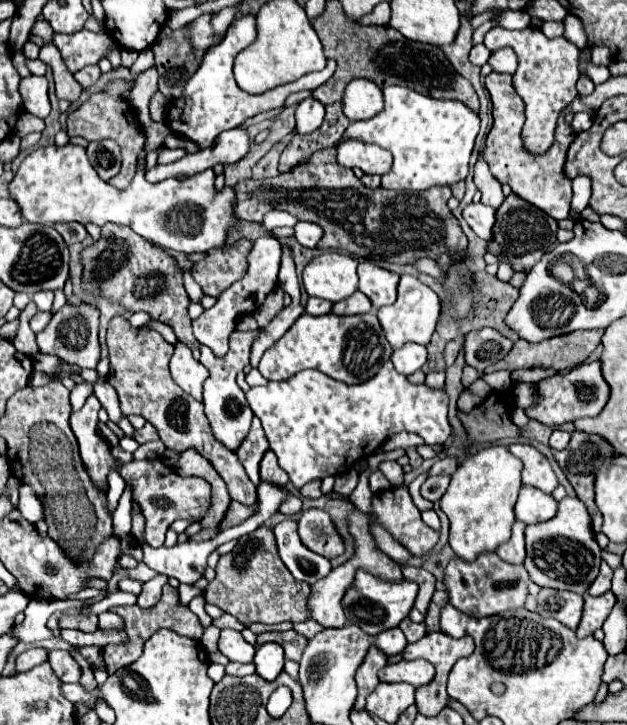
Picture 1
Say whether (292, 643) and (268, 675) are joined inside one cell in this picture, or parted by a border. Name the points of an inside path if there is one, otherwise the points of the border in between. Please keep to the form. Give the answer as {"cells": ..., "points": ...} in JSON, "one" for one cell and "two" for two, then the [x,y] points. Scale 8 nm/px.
{"cells":"two","points":[[257,646],[268,642],[278,643],[279,645],[281,645],[281,647],[283,647],[286,659]]}

